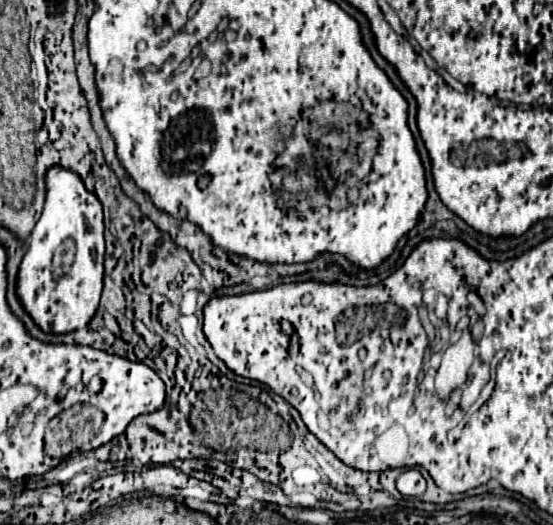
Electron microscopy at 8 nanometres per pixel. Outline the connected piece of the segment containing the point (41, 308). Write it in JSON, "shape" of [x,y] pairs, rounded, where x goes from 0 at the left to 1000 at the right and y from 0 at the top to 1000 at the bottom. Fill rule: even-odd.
{"shape":[[[90,318],[83,326],[80,402],[51,451],[51,478],[47,478],[36,516],[33,516],[33,539],[29,539],[33,570],[40,573],[43,589],[58,600],[58,608],[72,619],[72,627],[83,634],[90,634],[90,630],[94,634],[127,634],[145,623],[156,623],[177,589],[184,528],[188,528],[184,501],[188,501],[188,413],[184,413],[181,379],[174,379],[174,371],[166,371],[152,356],[152,345],[134,326],[123,326],[119,318]],[[119,451],[130,451],[137,459],[137,490],[134,490],[127,516],[119,524],[112,524],[108,531],[98,531],[94,528],[94,482]]]}

